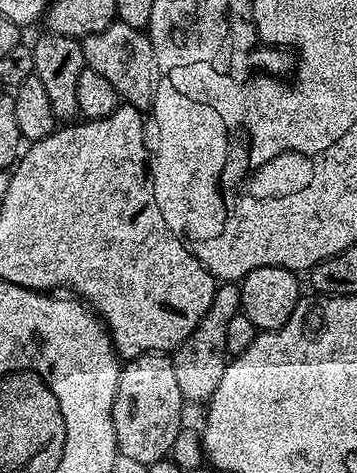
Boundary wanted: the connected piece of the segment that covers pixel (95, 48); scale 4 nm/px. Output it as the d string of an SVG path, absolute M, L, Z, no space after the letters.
M115 22L96 34L81 37L80 43L86 66L102 75L125 103L139 110L149 109L153 105L156 61L150 39L143 29Z

